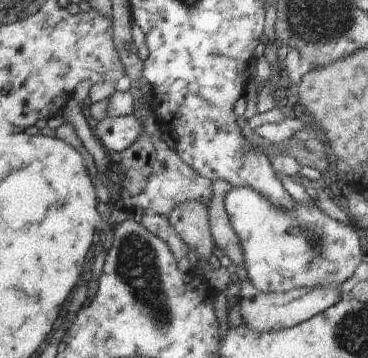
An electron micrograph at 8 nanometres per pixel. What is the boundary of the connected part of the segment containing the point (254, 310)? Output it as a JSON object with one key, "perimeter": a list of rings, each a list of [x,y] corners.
{"perimeter":[[[237,267],[236,273],[241,281],[241,291],[238,296],[242,325],[255,332],[275,332],[288,329],[322,313],[342,299],[340,286],[334,288],[298,288],[287,292],[266,292],[257,290],[249,280],[245,267]]]}

